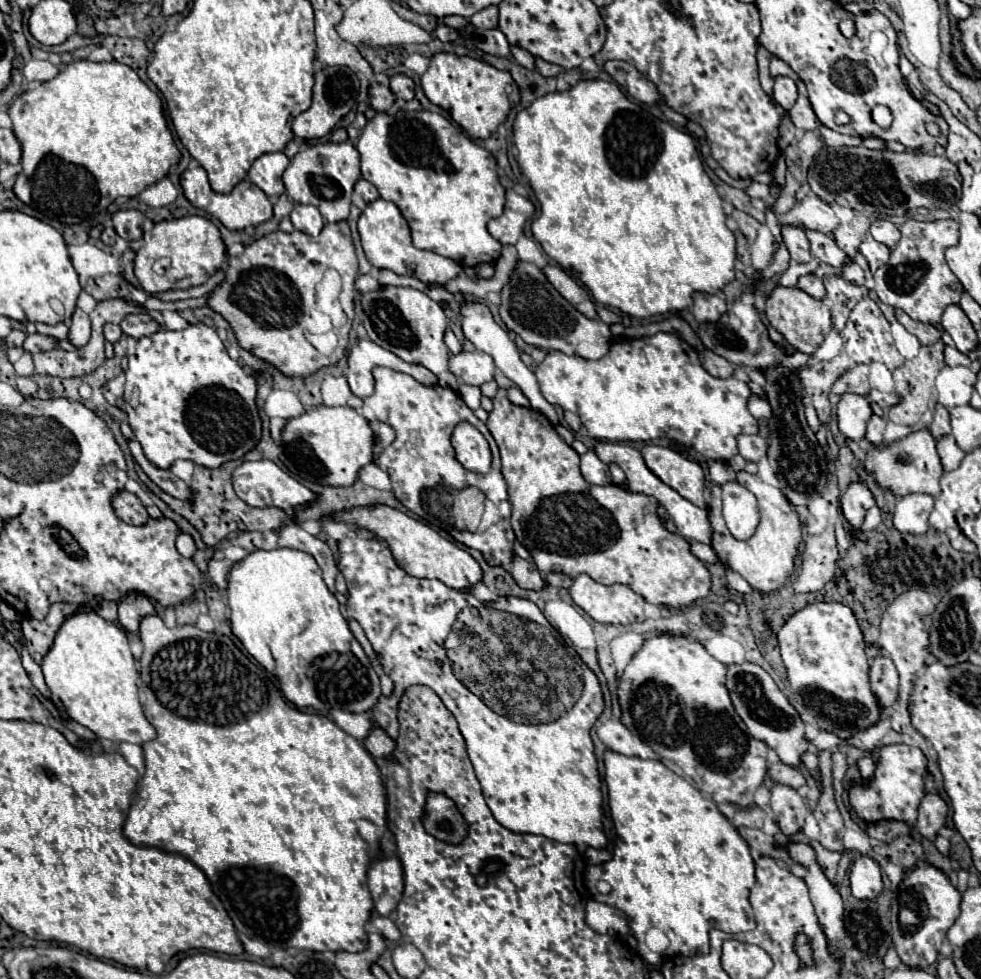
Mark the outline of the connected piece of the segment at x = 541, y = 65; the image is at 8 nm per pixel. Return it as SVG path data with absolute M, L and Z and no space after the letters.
M536 60L536 66L538 66L538 72L540 72L542 76L558 76L558 74L564 72L564 70L558 68L556 64L550 64L550 62L544 62L544 60Z

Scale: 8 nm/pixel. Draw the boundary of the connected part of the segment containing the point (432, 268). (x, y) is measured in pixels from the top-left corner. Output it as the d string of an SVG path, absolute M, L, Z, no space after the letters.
M378 198L364 208L358 220L358 232L368 262L380 270L392 270L398 276L412 276L422 282L438 282L438 284L444 284L462 272L462 266L458 262L430 250L414 248L410 238L410 228L404 216L396 208L396 204L388 200Z

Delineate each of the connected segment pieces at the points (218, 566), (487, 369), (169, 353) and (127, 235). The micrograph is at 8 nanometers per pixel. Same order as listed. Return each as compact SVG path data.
M224 558L224 560L210 560L208 576L210 576L210 580L212 580L220 590L226 590L226 588L228 588L230 568L232 568L232 562L226 560L226 558Z
M460 352L458 356L450 356L450 372L472 386L494 380L494 370L494 360L484 352Z
M190 324L180 332L158 330L152 336L140 338L136 354L128 356L124 374L124 410L128 414L128 424L154 466L168 470L176 460L192 460L206 468L218 468L228 460L242 458L258 444L262 422L254 400L256 380L246 376L242 366L228 356L214 328Z
M120 210L120 212L116 212L112 216L114 230L126 242L132 242L132 240L140 240L142 238L144 220L146 220L146 216L140 210Z

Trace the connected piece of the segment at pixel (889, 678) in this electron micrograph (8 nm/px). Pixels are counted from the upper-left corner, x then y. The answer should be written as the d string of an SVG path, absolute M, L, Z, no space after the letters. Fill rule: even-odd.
M878 656L870 668L870 688L878 700L878 706L886 710L898 698L898 672L894 662L886 656Z

